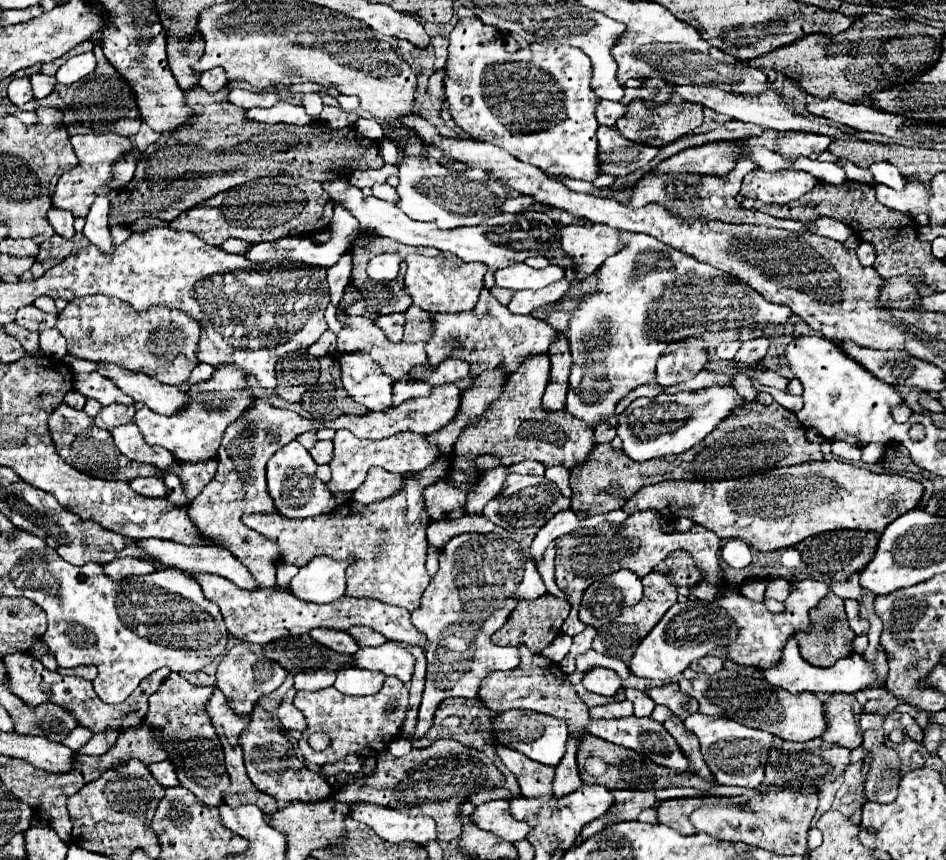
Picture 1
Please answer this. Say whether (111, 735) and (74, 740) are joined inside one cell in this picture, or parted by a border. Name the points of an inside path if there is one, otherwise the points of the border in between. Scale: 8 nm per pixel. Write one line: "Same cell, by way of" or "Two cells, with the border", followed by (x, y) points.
Two cells, with the border (79, 752), (80, 749), (94, 735)

